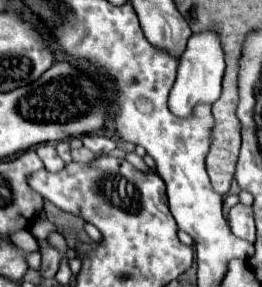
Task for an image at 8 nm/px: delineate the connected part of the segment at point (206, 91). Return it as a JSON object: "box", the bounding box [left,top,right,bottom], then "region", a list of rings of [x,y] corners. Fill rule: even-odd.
{"box":[169,26,225,116],"region":[[[211,26],[209,30],[191,34],[191,38],[187,42],[187,50],[183,52],[181,62],[179,62],[175,86],[169,96],[169,108],[173,110],[173,114],[189,116],[195,104],[199,104],[199,102],[213,104],[221,96],[223,74],[225,74],[225,52],[223,52],[219,32],[213,30],[213,26]]]}

